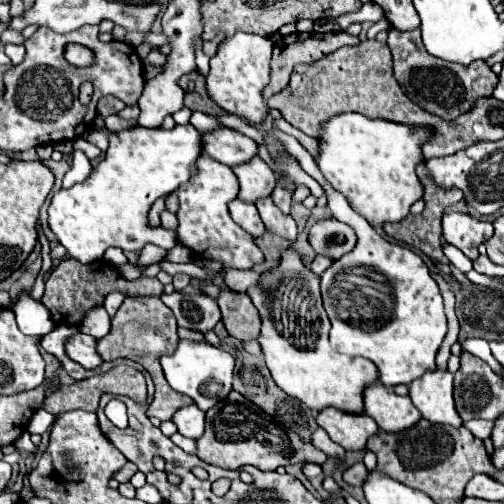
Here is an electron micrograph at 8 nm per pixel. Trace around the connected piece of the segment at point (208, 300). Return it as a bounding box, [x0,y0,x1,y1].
[160,293,220,331]

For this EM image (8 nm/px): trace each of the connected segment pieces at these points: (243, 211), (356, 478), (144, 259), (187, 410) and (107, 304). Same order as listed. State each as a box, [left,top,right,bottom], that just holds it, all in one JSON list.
[[230,199,264,237],[342,463,368,485],[140,245,168,267],[172,405,204,439],[104,291,126,317]]

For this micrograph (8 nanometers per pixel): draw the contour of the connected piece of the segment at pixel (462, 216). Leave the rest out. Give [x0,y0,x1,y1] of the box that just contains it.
[442,211,494,259]

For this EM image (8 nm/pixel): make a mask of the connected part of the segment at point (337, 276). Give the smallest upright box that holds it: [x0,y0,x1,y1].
[272,129,446,387]

